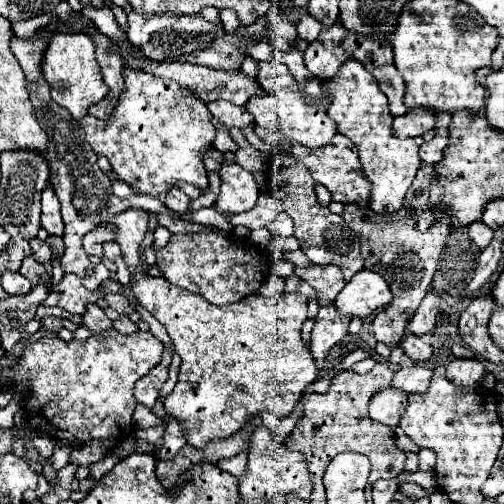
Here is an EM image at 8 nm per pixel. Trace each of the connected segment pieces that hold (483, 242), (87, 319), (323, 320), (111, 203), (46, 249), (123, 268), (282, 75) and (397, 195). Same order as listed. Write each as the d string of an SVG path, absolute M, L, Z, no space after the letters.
M471 223L471 227L469 227L469 237L471 237L471 241L483 251L489 243L491 243L491 239L493 239L493 231L485 225L485 223Z
M89 303L85 313L83 313L83 325L87 325L93 333L99 333L99 331L107 331L111 329L111 319L105 315L105 311L95 305L95 303Z
M323 303L315 327L311 331L311 353L317 359L317 367L323 367L323 359L331 347L341 343L341 339L349 333L349 319L339 315L333 303Z
M49 25L39 29L33 37L21 39L21 37L13 37L11 39L11 49L17 57L17 61L23 67L27 85L29 85L29 93L31 93L31 103L35 107L35 115L39 119L39 125L43 127L43 131L49 137L49 149L47 149L47 161L51 167L51 183L53 183L53 191L61 201L61 211L63 211L63 221L65 221L65 255L63 255L63 271L65 273L75 273L77 277L83 277L87 267L89 267L89 257L81 245L83 235L87 231L91 231L99 221L123 211L123 207L131 207L129 203L121 201L119 197L115 197L113 189L111 189L111 179L99 169L97 165L97 155L95 151L85 143L83 133L79 131L79 123L75 119L71 119L71 115L67 115L67 111L63 111L63 107L59 107L55 101L51 101L49 91L47 91L47 83L41 75L41 61L43 61L43 53L45 47L49 43L49 39L55 35L55 29Z
M31 239L31 247L33 247L35 261L39 261L39 263L49 263L51 261L51 247L45 241Z
M117 257L115 263L117 263L117 279L123 283L123 287L131 287L133 275L131 275L131 271L129 271L129 265L127 265L125 257Z
M257 61L257 65L259 65L259 73L257 73L255 81L259 83L259 87L265 93L275 93L285 87L299 89L297 81L291 77L291 73L285 65L281 65L277 61Z
M355 59L343 63L339 75L331 81L325 81L321 89L333 93L333 103L327 109L327 115L337 123L337 131L349 137L353 145L359 149L363 177L371 183L369 207L377 215L389 215L399 211L405 193L421 167L417 143L413 139L393 139L393 117L387 111L387 97L379 91L375 79L371 79L371 75L363 71L363 65L355 63Z

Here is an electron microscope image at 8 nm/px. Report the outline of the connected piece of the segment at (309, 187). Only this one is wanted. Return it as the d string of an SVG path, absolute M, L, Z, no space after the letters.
M273 157L271 163L267 163L267 167L271 171L269 183L273 183L271 195L283 203L285 213L293 219L295 223L293 235L299 241L301 251L313 263L337 265L343 271L345 281L349 281L357 271L363 269L363 257L359 253L359 239L355 237L355 233L347 227L341 215L333 215L329 209L317 203L315 189L313 189L315 181L311 179L311 173L307 173L303 165L297 165L295 169L287 169L281 165L281 157Z

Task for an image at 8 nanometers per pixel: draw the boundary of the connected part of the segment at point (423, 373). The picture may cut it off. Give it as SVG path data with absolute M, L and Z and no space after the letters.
M409 363L401 371L395 373L391 387L405 393L425 393L429 387L431 369L425 363Z

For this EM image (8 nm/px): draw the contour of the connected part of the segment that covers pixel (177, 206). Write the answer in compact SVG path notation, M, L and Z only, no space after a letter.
M171 187L171 189L165 193L163 203L165 203L167 209L171 209L171 211L175 211L175 213L185 213L187 207L189 207L189 203L191 203L191 199L189 199L181 189Z

